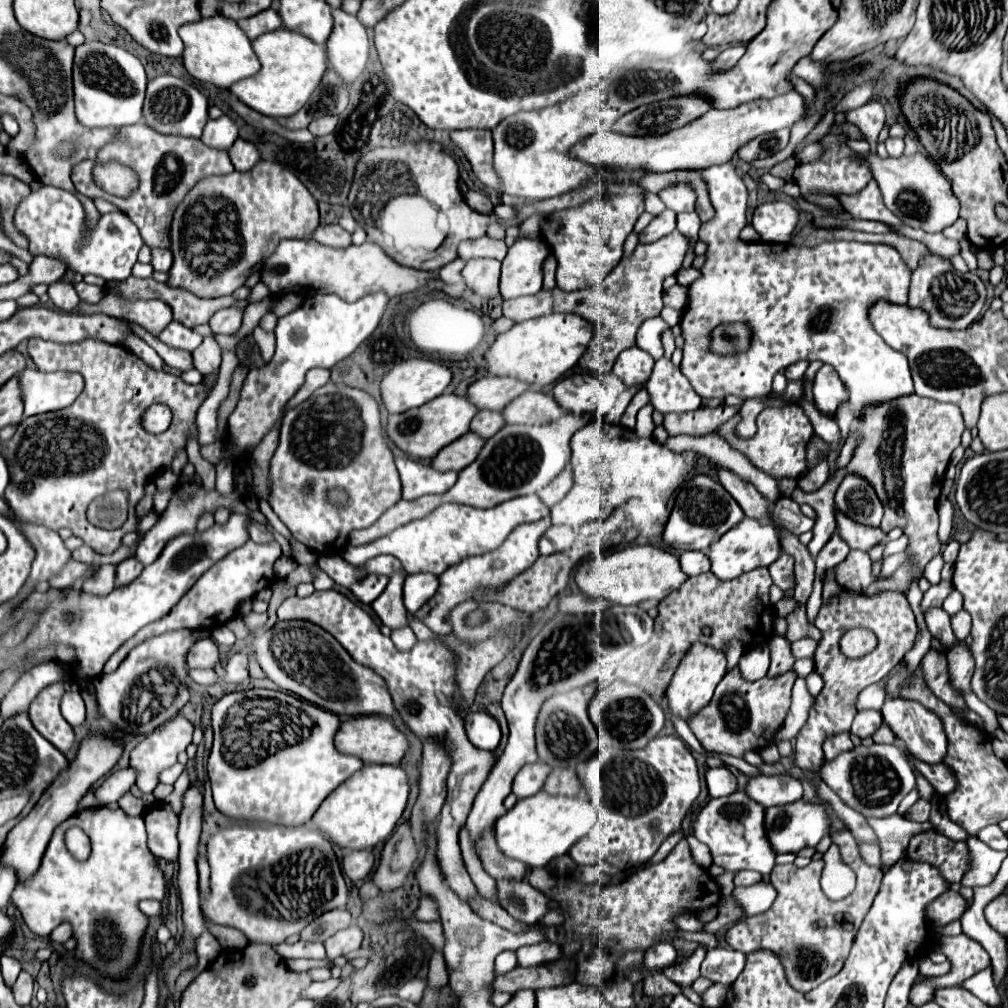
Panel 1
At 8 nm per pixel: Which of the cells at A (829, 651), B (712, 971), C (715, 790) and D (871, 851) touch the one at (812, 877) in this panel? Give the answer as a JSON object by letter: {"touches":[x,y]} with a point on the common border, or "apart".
{"A":{"touches":[852,836]},"B":{"touches":[737,949]},"C":"apart","D":{"touches":[864,859]}}

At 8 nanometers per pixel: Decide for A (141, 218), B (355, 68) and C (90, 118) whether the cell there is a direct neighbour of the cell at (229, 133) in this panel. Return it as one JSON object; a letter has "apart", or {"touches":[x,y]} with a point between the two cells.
{"A":{"touches":[211,146]},"B":"apart","C":"apart"}

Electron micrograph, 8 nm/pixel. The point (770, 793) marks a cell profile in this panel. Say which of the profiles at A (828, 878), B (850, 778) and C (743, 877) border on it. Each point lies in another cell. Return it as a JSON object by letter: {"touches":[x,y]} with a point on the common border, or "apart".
{"A":"apart","B":"apart","C":"apart"}

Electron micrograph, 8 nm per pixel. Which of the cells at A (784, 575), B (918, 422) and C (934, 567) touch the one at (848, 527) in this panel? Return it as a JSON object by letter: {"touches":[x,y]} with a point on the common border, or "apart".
{"A":"apart","B":{"touches":[835,521]},"C":"apart"}

